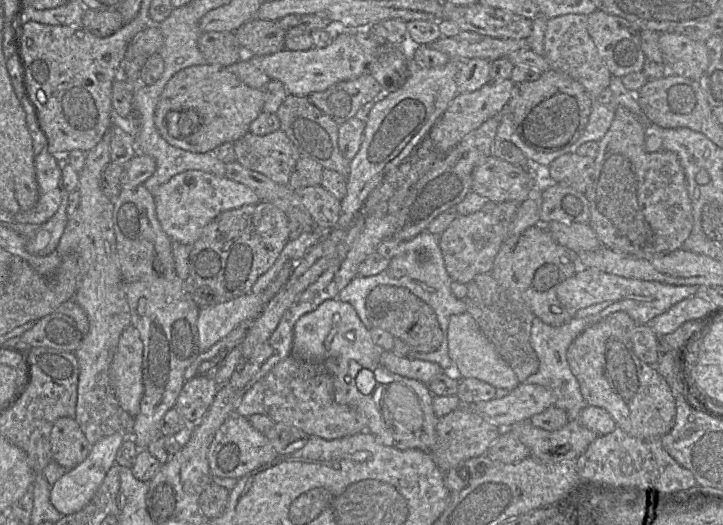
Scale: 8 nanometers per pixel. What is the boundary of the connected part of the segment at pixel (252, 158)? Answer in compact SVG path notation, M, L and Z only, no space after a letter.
M282 130L266 135L248 131L234 143L235 161L280 185L288 185L300 154Z

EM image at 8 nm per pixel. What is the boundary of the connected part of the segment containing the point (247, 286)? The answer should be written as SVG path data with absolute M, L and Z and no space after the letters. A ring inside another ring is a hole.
M268 202L243 205L220 213L191 245L189 277L185 282L209 292L215 303L225 303L251 293L255 282L275 263L289 241L288 224L289 217Z

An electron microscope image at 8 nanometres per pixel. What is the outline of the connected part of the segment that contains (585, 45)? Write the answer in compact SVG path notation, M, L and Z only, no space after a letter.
M566 14L547 20L544 36L544 58L550 68L567 74L580 82L587 90L593 101L607 87L612 74L601 59L597 48L589 35L588 15Z

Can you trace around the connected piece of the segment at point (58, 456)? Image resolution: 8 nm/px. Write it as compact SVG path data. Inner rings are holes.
M58 418L50 434L52 461L73 469L88 456L90 445L75 418Z

